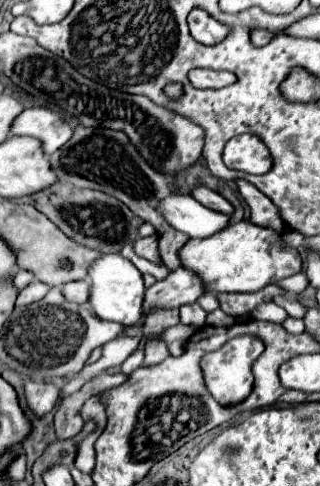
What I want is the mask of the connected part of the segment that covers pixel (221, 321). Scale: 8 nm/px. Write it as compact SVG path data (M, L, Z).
M216 309L216 311L208 313L206 323L208 323L208 325L234 325L234 323L236 323L236 319L234 319L232 315L224 313L222 309Z

